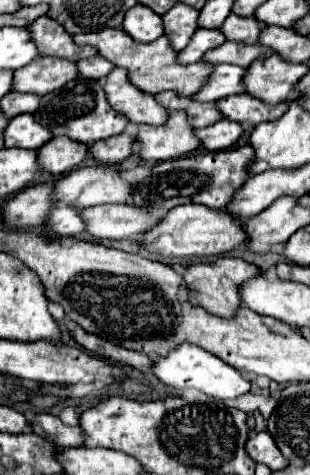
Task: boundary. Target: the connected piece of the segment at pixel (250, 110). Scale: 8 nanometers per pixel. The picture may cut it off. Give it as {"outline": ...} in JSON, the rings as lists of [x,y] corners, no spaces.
{"outline":[[[237,94],[237,96],[229,96],[229,98],[221,98],[217,102],[217,106],[225,118],[241,122],[241,124],[249,122],[249,126],[257,126],[259,122],[277,120],[289,108],[287,102],[267,104],[259,98],[251,98],[249,94]]]}

